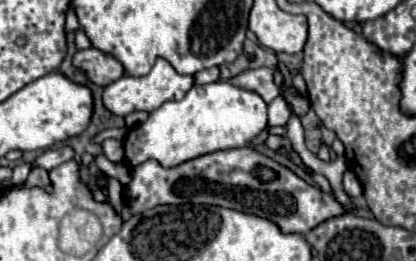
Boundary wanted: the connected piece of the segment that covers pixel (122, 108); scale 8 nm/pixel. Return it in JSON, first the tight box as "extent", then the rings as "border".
{"extent":[104,57,194,117],"border":[[[160,57],[160,59],[156,59],[156,63],[148,75],[144,75],[144,77],[124,75],[116,83],[108,85],[104,89],[104,105],[120,117],[126,117],[134,111],[154,111],[166,101],[180,101],[190,91],[192,85],[194,85],[192,75],[180,75],[166,59]]]}

